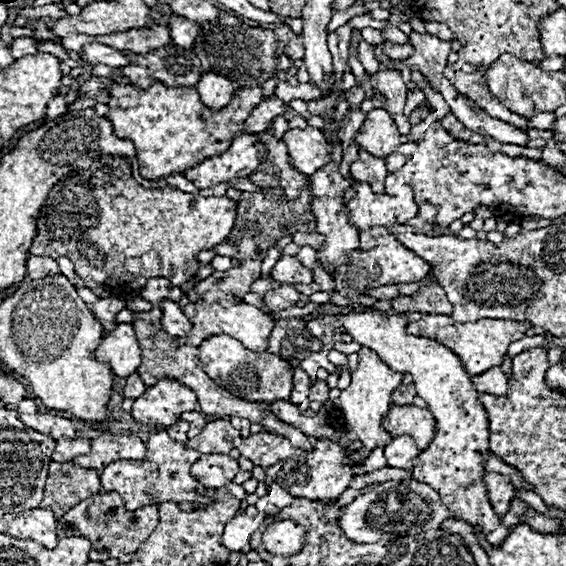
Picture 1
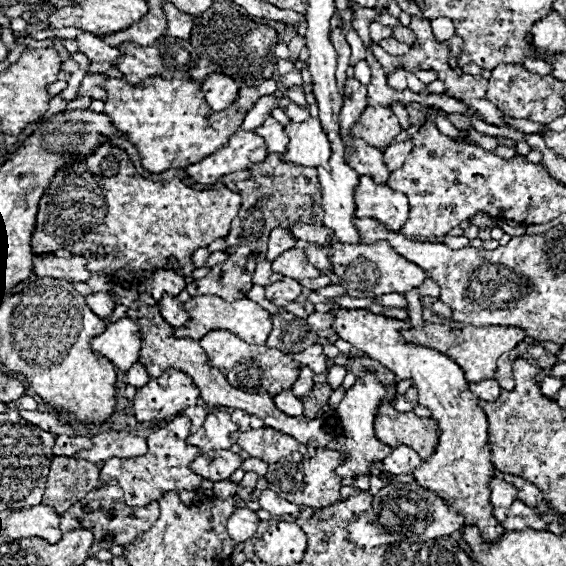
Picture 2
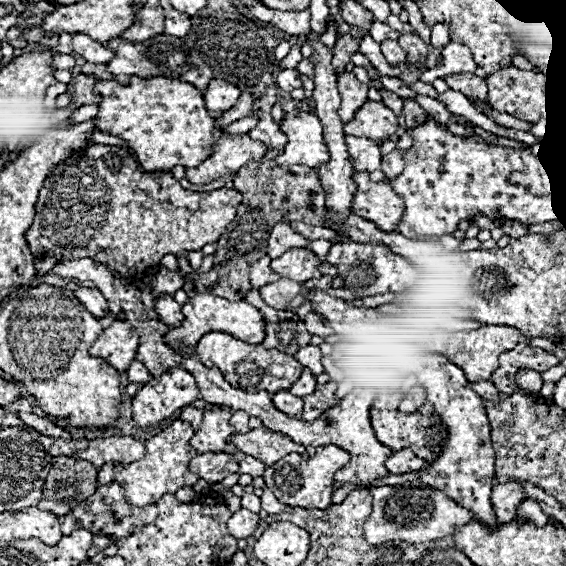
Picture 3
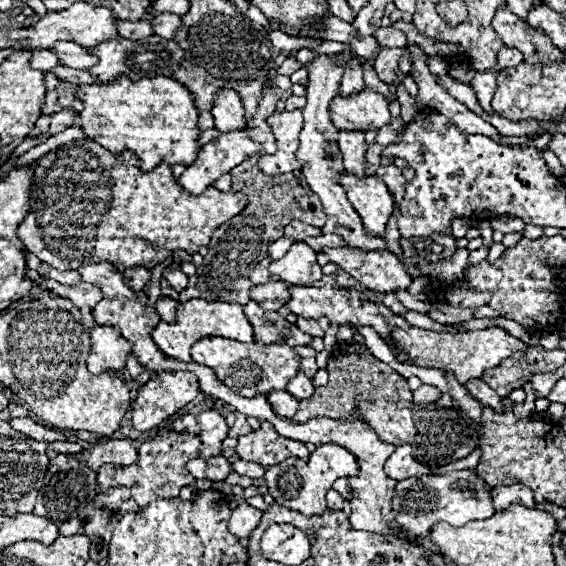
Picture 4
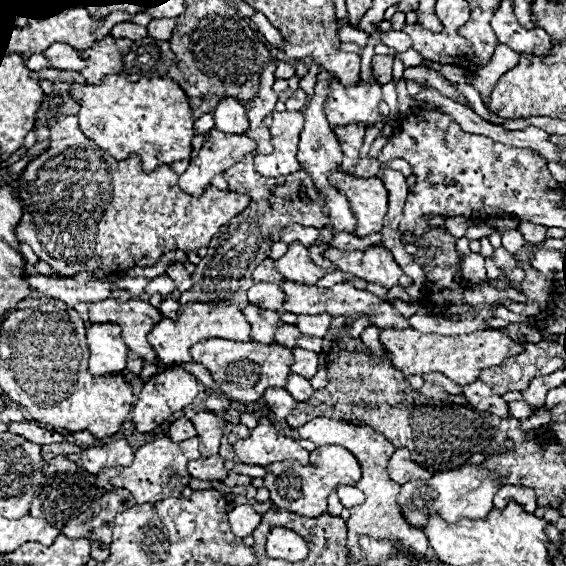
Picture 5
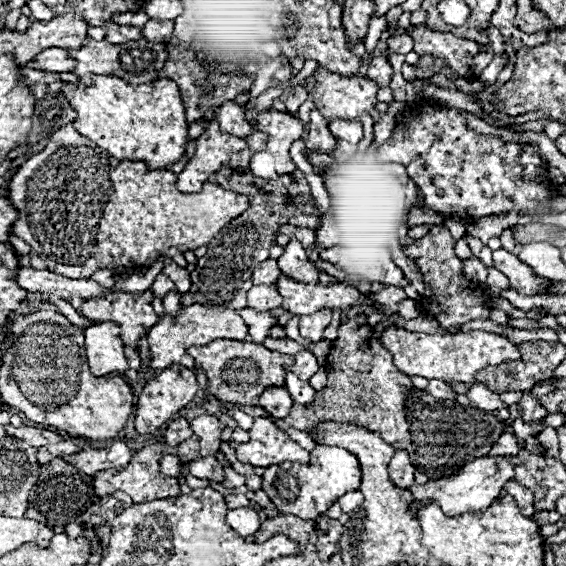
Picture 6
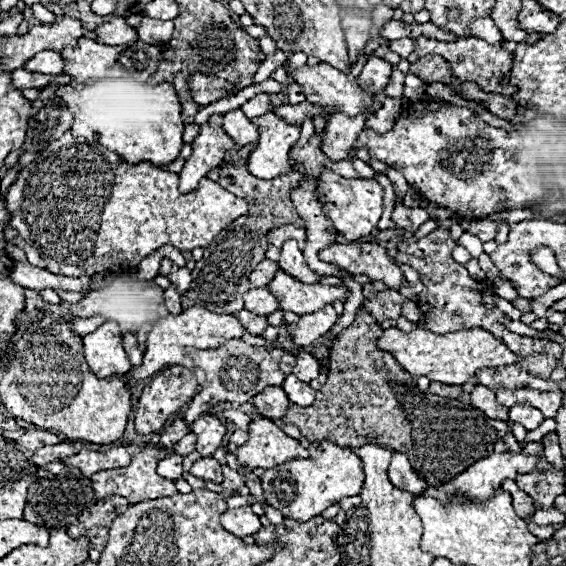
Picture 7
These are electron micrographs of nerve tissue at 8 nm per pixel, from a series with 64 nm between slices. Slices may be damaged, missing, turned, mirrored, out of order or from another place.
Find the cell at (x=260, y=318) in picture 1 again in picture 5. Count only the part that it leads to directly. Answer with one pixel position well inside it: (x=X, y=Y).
(x=195, y=323)

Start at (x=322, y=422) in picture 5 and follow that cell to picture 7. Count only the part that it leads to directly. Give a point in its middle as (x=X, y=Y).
(x=383, y=535)

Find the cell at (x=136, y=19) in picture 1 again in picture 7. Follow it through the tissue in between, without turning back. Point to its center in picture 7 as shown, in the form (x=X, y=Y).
(x=15, y=51)

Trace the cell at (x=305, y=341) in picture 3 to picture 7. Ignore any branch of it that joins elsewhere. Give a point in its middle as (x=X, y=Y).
(x=256, y=324)

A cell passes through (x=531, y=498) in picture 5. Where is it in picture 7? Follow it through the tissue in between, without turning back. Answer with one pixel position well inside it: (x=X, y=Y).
(x=524, y=504)

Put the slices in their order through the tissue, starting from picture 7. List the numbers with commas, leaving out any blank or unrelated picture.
7, 6, 5, 4, 3, 2, 1

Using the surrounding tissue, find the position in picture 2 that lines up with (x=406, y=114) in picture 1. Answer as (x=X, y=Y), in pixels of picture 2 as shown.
(x=409, y=107)

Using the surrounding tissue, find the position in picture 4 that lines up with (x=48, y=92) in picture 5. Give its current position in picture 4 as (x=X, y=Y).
(x=48, y=92)

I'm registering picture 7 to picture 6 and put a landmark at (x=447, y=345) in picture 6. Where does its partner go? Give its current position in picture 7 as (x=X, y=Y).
(x=447, y=345)

